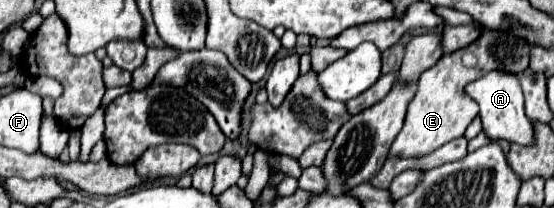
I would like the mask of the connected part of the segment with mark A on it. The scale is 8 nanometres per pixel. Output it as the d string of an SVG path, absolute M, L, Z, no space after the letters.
M489 71L481 79L467 85L467 93L479 105L479 117L483 121L483 133L491 141L509 141L517 145L535 145L535 129L527 119L523 109L523 91L519 87L519 79L515 75L507 75L503 71Z

